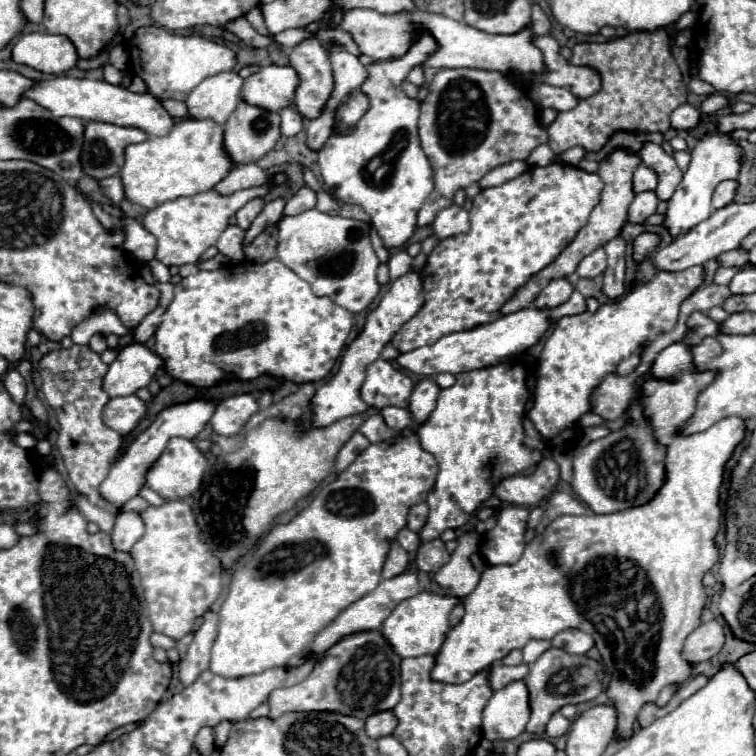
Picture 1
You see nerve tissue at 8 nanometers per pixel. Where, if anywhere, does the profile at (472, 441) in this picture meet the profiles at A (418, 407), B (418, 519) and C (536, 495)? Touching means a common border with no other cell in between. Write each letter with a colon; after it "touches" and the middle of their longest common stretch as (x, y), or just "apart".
A: touches (432, 409)
B: touches (427, 516)
C: touches (516, 475)

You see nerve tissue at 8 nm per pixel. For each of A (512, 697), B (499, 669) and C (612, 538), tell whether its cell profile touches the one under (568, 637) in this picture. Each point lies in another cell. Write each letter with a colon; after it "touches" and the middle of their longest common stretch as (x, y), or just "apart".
A: apart
B: apart
C: touches (577, 629)

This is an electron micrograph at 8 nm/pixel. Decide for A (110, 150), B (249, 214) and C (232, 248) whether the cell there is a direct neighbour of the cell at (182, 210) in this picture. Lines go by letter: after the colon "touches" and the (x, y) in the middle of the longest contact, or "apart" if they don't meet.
A: apart
B: touches (244, 205)
C: touches (221, 234)

